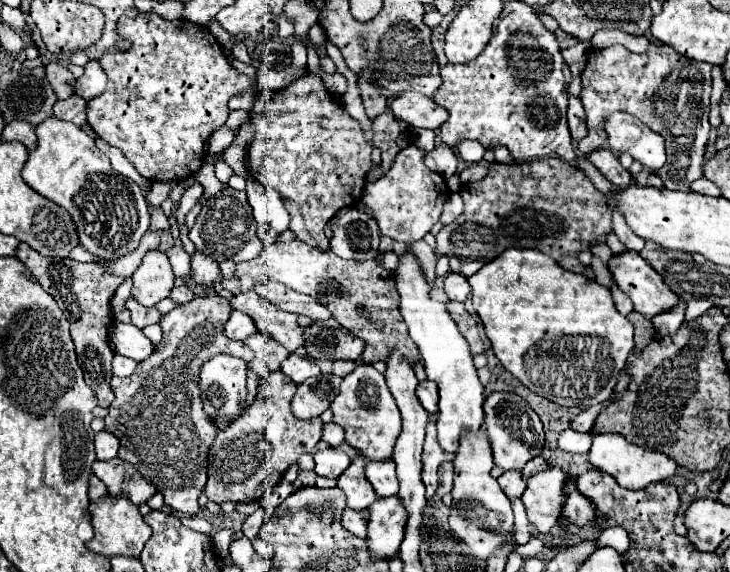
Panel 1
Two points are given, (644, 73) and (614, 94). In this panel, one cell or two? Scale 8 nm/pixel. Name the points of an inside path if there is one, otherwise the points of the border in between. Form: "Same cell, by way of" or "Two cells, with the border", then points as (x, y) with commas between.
Same cell, by way of (615, 94)

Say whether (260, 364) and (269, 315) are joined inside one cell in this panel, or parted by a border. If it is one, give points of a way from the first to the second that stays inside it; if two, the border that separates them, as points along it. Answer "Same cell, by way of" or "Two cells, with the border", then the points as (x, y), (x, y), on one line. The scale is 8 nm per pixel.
Two cells, with the border (257, 330), (269, 333), (277, 342), (286, 347), (291, 354)

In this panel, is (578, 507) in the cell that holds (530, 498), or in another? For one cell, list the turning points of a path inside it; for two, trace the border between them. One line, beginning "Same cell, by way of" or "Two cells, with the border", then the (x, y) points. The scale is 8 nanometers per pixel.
Two cells, with the border (561, 516), (564, 505), (568, 500), (567, 488), (569, 486)

